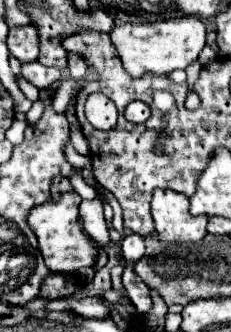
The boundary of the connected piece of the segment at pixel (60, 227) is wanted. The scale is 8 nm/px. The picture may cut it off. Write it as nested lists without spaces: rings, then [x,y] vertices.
[[[70,190],[60,194],[58,200],[48,200],[40,206],[34,206],[28,214],[28,226],[32,228],[32,232],[38,238],[38,248],[40,254],[48,266],[48,270],[52,272],[78,272],[84,266],[92,266],[96,262],[94,258],[94,248],[92,248],[92,240],[88,240],[86,234],[82,234],[80,226],[78,226],[78,206],[80,206],[82,198]]]

